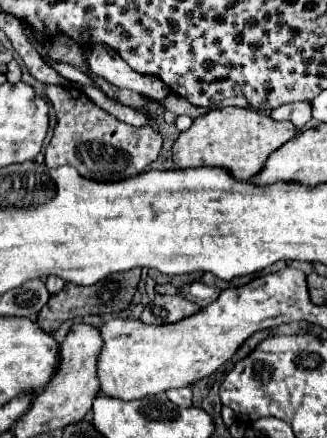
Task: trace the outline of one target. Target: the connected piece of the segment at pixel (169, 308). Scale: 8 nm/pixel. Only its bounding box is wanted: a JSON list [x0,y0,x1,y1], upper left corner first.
[141,295,201,323]

